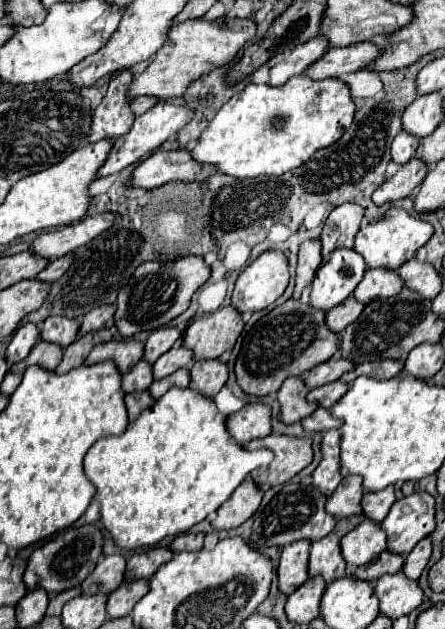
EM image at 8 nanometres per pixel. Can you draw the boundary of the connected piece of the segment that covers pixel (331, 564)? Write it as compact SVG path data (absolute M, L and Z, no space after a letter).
M357 514L353 518L341 518L331 534L311 544L311 560L309 560L309 574L319 574L325 578L325 582L331 582L335 578L345 576L345 560L341 556L341 538L345 532L351 532L359 522L363 522L367 516Z

